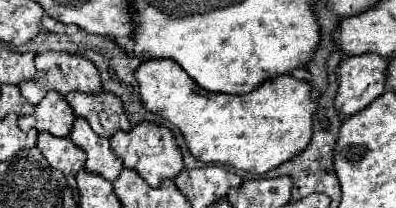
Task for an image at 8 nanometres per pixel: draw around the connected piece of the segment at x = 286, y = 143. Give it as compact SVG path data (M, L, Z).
M146 60L134 70L134 78L140 86L142 108L160 114L164 120L174 124L184 136L190 154L206 164L222 164L240 172L264 174L304 150L304 146L308 146L308 138L312 136L312 112L316 108L316 102L312 100L312 86L290 74L268 78L268 82L262 82L252 92L236 96L196 90L192 78L172 60Z

